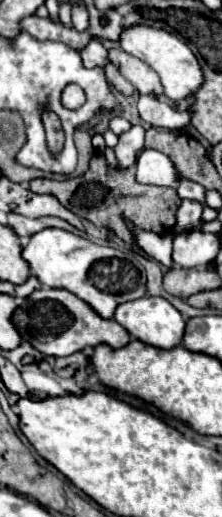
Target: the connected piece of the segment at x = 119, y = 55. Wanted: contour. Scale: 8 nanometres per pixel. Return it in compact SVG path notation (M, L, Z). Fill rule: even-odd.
M111 49L109 59L111 59L111 63L117 65L121 75L135 85L135 89L141 95L161 95L163 93L159 75L141 59L125 53L123 49Z

